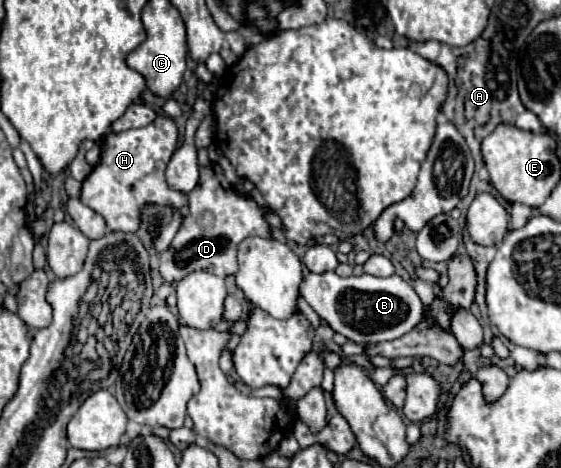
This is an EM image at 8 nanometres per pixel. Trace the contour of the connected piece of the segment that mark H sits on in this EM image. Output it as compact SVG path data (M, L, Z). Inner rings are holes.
M158 116L152 124L144 126L144 128L132 128L126 132L108 132L102 140L102 154L100 154L100 162L92 168L92 172L86 176L84 184L82 184L82 194L80 200L90 206L94 212L98 212L104 220L108 230L114 232L136 232L140 228L140 216L142 210L150 204L156 206L168 206L172 210L178 210L182 218L188 216L188 194L186 192L178 192L172 190L164 178L164 170L166 164L170 162L174 150L178 146L178 128L172 122L172 118L168 116Z

